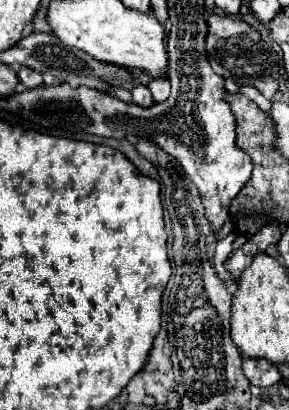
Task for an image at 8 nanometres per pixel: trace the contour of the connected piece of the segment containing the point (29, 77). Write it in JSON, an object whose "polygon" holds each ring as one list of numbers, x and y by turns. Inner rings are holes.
{"polygon":[[20,67,20,71,18,71,18,77,20,77,20,83,26,87,26,89,32,89,32,87,38,87,38,85,42,85,42,75,40,73,36,73,36,71,32,71,30,67]]}

